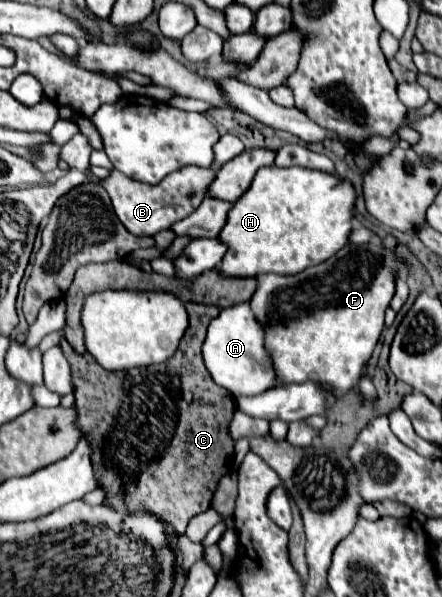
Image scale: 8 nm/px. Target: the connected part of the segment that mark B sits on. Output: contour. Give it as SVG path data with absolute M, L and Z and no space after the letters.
M181 167L179 171L173 171L167 175L159 185L145 185L139 181L133 181L119 171L113 171L107 179L103 179L103 187L111 195L113 209L119 217L119 221L125 225L125 229L133 235L157 235L159 231L169 229L173 223L185 219L191 215L203 201L207 185L213 181L215 171L203 169L203 167Z

